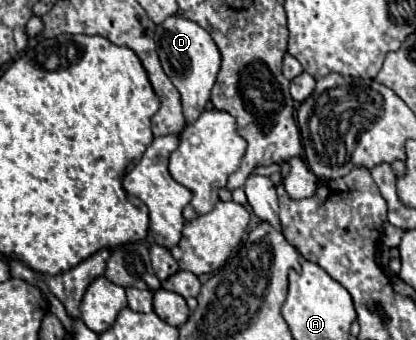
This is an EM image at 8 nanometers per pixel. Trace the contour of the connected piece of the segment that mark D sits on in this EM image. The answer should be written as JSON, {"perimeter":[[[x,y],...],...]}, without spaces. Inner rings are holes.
{"perimeter":[[[170,16],[160,26],[156,26],[154,40],[156,40],[156,52],[160,56],[162,68],[180,92],[182,112],[184,112],[184,120],[188,126],[204,112],[204,106],[210,100],[210,90],[212,90],[212,86],[216,82],[216,74],[220,70],[218,46],[204,28],[200,28],[192,20],[178,18],[178,16]]]}

